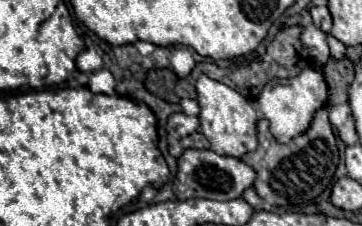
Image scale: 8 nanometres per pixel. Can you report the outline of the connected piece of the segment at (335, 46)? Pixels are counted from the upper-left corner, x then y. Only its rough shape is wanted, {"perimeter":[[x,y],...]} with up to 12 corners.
{"perimeter":[[328,35],[330,55],[342,59],[346,55],[344,43]]}

